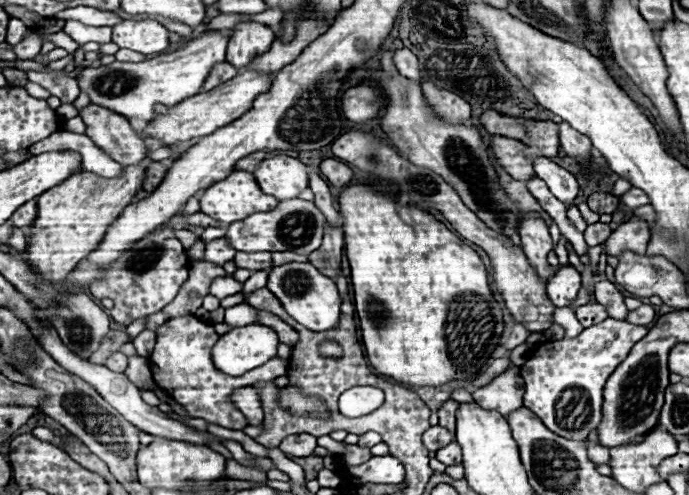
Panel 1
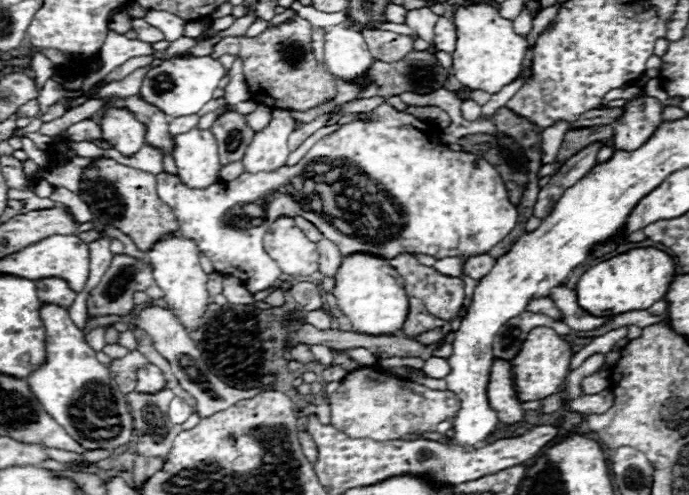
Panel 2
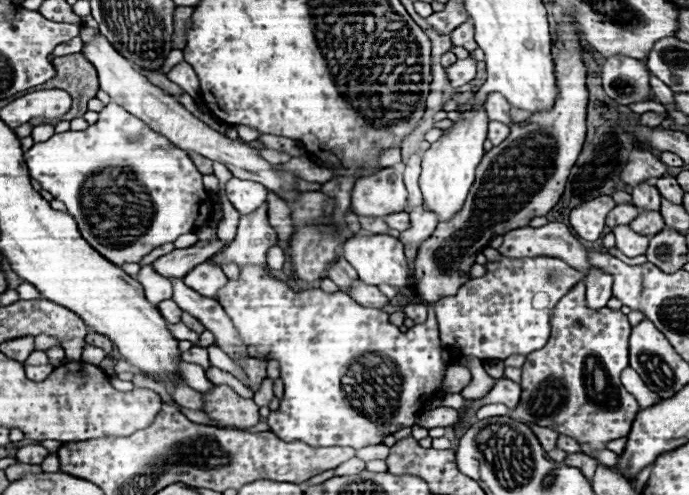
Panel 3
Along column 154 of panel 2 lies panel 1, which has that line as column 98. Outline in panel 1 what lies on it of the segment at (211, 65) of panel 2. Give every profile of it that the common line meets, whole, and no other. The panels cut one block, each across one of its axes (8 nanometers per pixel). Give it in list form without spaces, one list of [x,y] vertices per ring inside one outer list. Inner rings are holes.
[[[214,30],[214,34],[202,34],[198,38],[192,38],[184,48],[176,52],[160,54],[146,62],[118,62],[116,60],[108,66],[98,66],[98,68],[86,66],[76,76],[76,80],[80,90],[88,94],[92,104],[108,108],[128,120],[130,118],[152,120],[152,116],[156,116],[154,104],[172,106],[184,100],[186,96],[194,96],[200,92],[210,68],[216,62],[224,60],[228,38],[230,38],[230,32],[222,34],[220,30]]]

